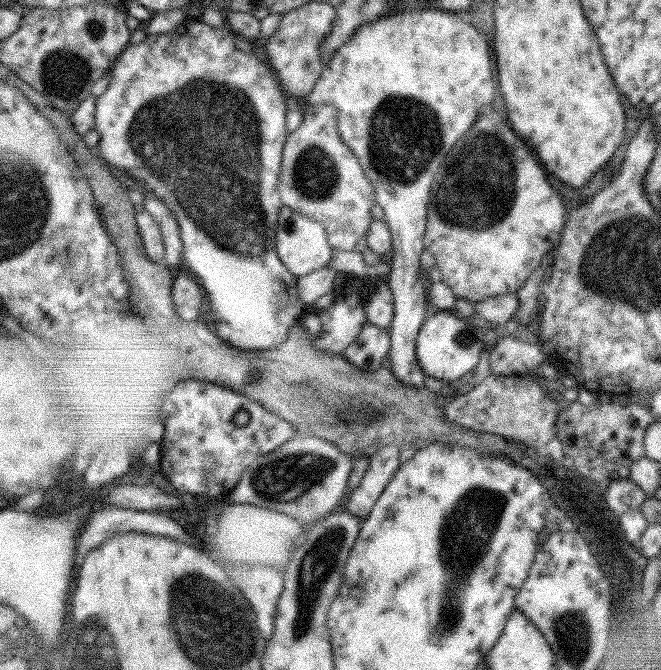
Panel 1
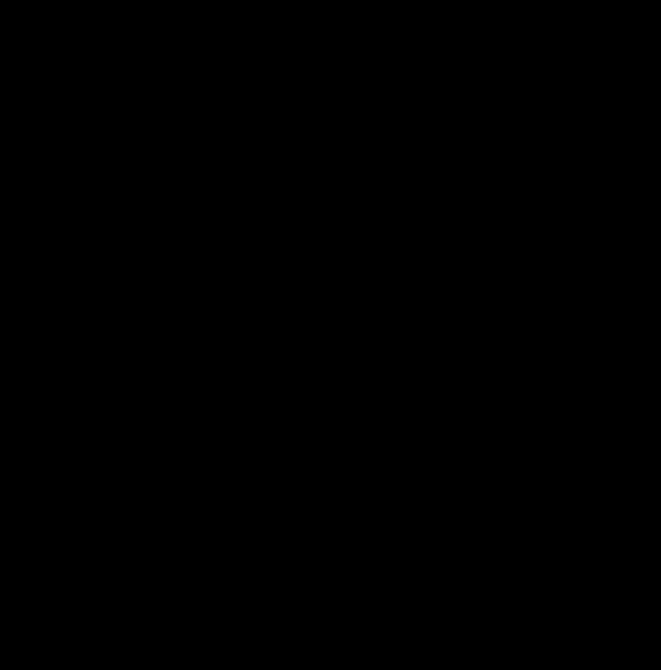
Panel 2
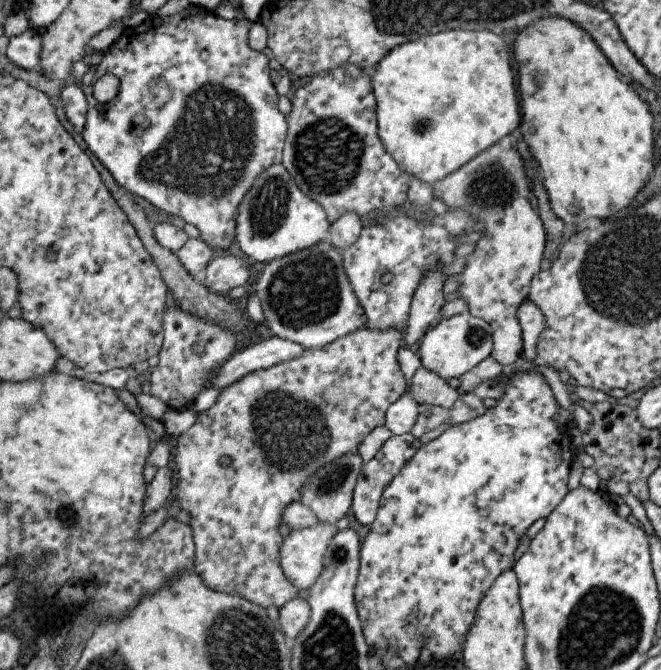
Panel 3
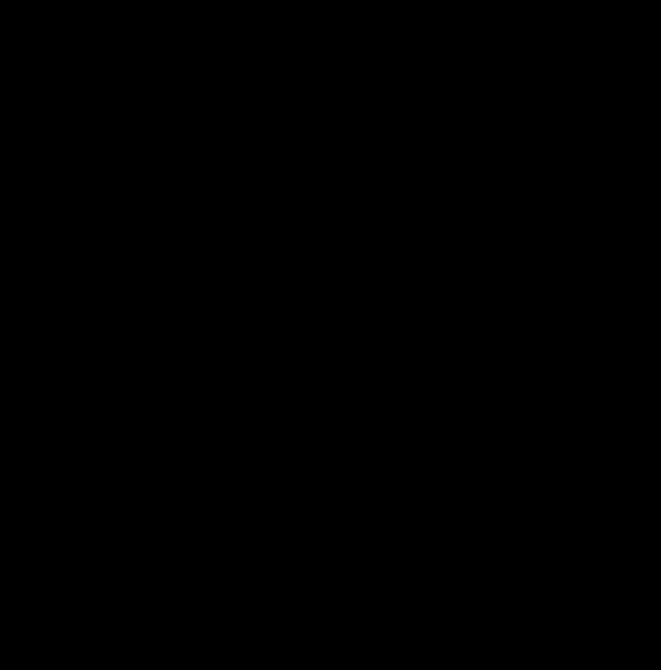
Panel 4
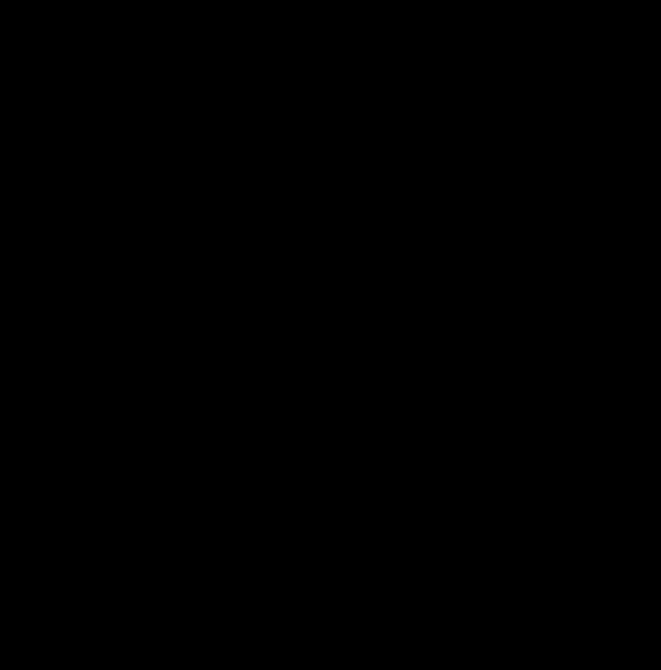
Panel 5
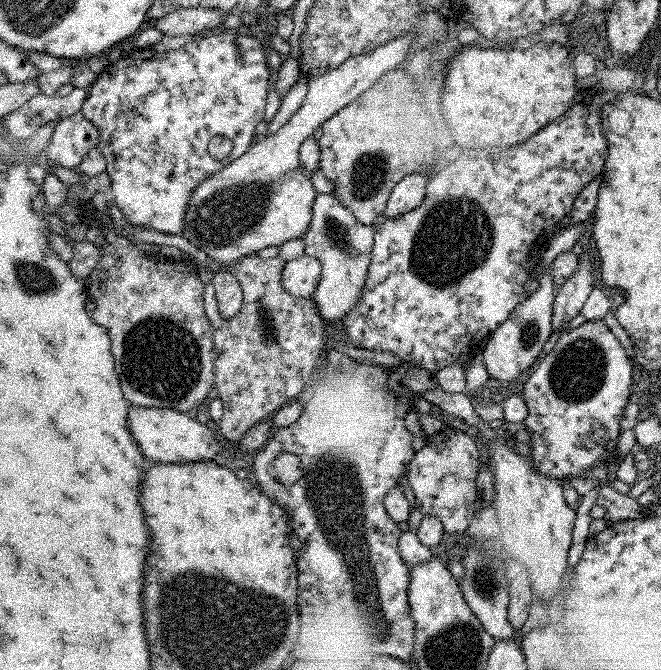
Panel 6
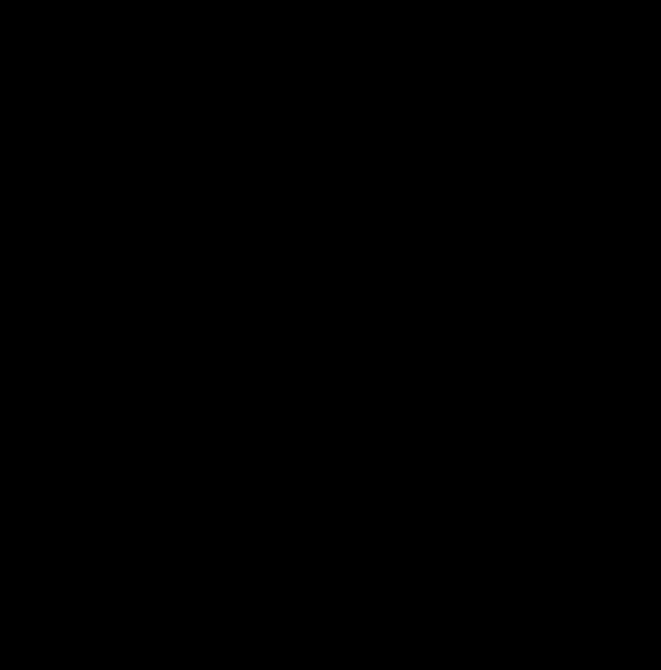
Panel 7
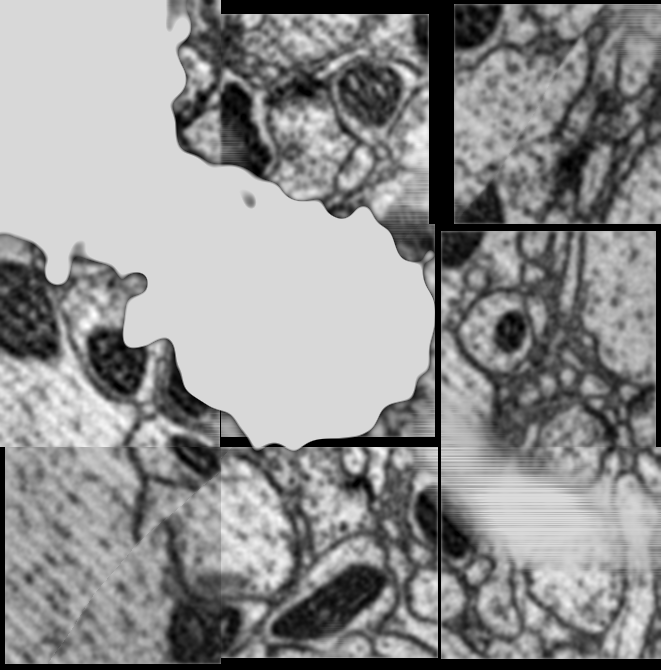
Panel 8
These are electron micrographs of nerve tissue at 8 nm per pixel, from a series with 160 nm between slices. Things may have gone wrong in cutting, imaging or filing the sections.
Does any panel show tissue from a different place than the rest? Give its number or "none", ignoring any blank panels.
none

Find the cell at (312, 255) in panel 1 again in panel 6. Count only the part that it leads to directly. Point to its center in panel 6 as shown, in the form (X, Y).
(265, 200)

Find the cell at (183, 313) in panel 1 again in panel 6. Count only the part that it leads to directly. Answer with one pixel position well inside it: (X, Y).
(302, 275)

